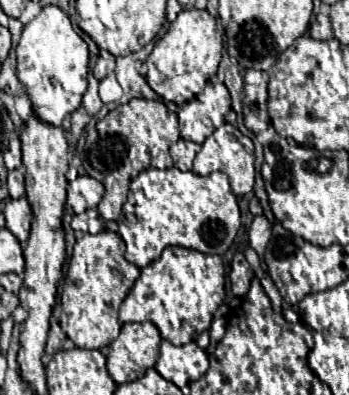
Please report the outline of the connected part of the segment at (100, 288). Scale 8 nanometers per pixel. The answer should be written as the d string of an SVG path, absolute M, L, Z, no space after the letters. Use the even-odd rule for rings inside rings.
M101 231L97 235L83 235L75 247L73 257L64 279L60 301L62 313L59 318L61 329L67 337L83 349L107 347L119 335L117 311L121 301L127 297L135 279L139 277L137 265L125 257L125 241L119 233Z

